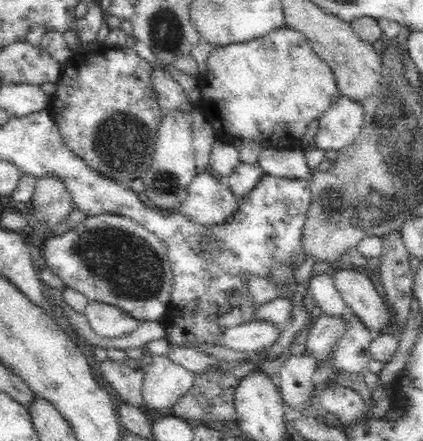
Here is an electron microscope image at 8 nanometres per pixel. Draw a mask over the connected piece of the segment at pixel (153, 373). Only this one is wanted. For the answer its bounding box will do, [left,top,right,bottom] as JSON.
[142,356,195,409]

